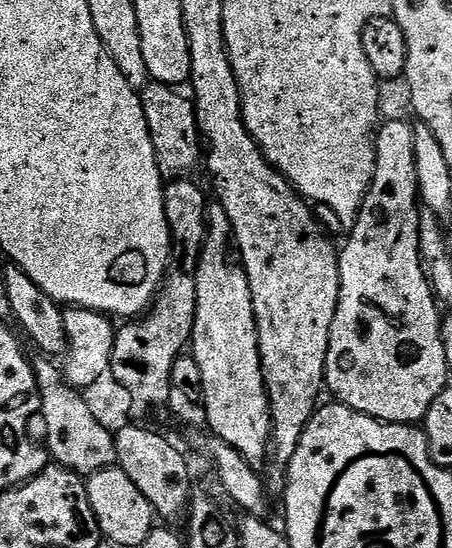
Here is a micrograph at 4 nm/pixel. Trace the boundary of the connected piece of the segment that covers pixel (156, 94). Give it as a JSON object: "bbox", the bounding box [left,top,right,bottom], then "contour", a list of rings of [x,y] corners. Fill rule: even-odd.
{"bbox":[139,81,202,179],"contour":[[[157,81],[144,86],[139,90],[140,102],[142,103],[142,111],[146,111],[146,127],[150,131],[150,139],[154,143],[154,155],[156,156],[156,165],[160,168],[161,178],[164,179],[180,179],[188,173],[196,165],[196,160],[202,157],[202,142],[200,132],[196,126],[196,109],[192,106],[191,100],[187,96],[184,97],[179,88],[163,85]]]}

